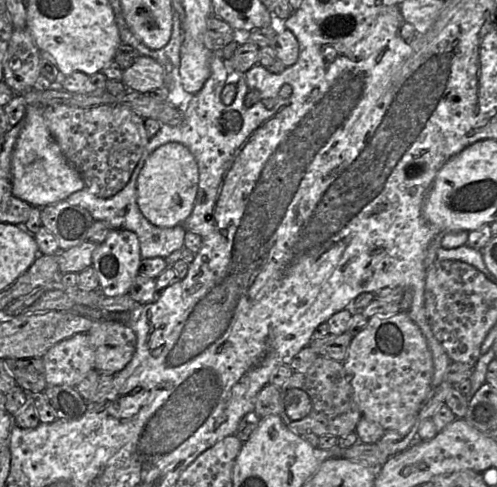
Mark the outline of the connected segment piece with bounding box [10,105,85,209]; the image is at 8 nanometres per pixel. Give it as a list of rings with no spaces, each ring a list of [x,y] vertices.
[[[47,106],[26,107],[24,125],[12,153],[10,179],[13,196],[41,209],[66,200],[71,194],[85,188],[81,174],[67,160],[45,124],[43,118],[45,107]]]

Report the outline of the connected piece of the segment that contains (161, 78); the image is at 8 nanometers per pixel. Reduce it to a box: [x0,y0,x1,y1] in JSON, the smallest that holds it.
[121,55,165,94]

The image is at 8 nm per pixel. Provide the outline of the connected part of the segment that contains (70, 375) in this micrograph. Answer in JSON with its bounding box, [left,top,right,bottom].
[43,333,95,387]

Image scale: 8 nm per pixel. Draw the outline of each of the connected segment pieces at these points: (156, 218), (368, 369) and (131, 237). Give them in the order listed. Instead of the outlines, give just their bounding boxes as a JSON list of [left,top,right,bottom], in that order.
[[137,142,198,228],[343,311,433,431],[92,230,141,297]]

